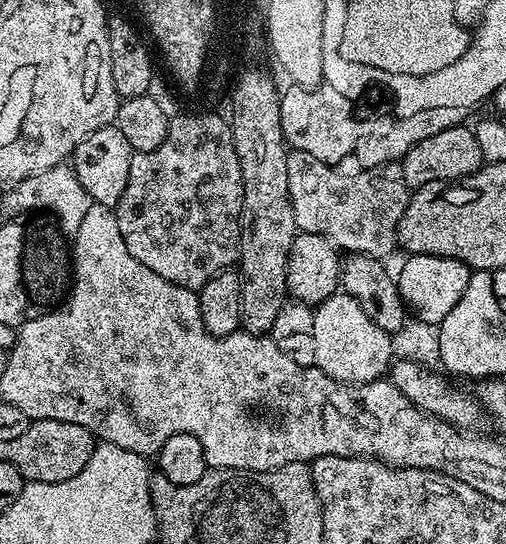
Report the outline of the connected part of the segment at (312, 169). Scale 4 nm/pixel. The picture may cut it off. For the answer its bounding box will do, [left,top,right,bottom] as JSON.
[288,150,410,260]

